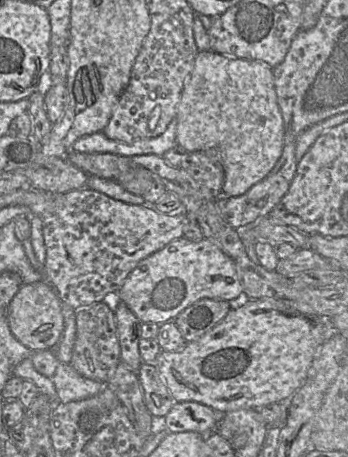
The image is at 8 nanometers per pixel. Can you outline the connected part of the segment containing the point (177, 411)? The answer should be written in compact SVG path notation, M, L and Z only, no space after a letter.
M174 402L165 416L165 425L168 432L182 433L193 431L206 435L217 431L222 415L212 408L195 402Z

